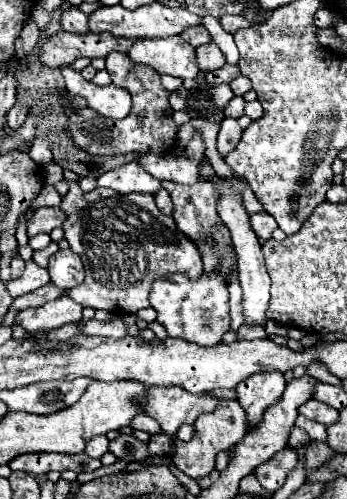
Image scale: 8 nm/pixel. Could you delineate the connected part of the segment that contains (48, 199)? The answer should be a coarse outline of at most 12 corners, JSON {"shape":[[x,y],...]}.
{"shape":[[45,185],[32,205],[21,214],[18,224],[24,221],[29,210],[59,206],[62,197],[52,185]]}

